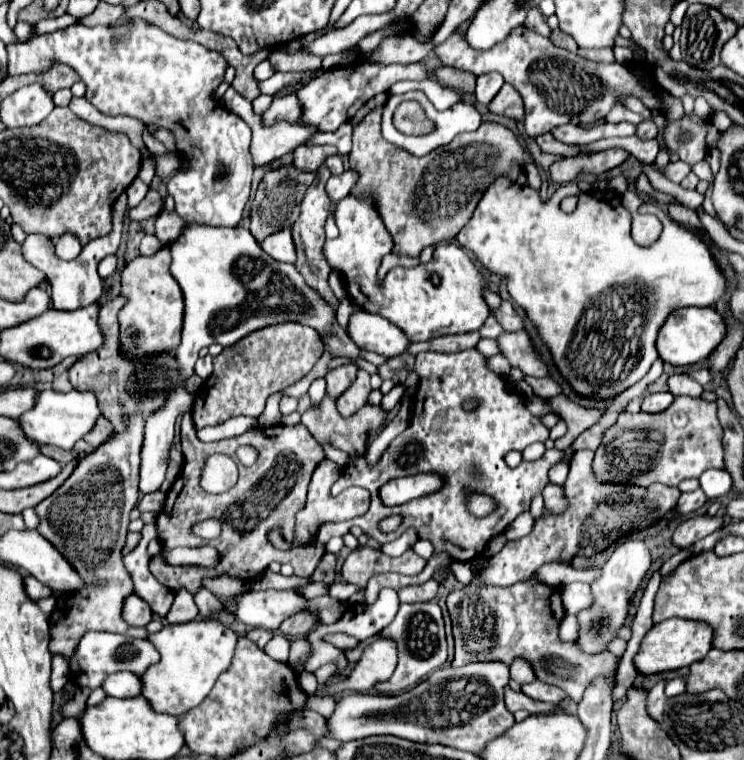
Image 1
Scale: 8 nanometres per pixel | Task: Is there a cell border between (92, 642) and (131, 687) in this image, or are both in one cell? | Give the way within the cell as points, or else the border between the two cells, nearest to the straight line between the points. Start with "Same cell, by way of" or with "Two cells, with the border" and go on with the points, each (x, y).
Two cells, with the border (101, 686), (103, 684), (103, 681), (105, 681), (105, 679), (109, 677), (109, 675), (118, 672), (131, 672), (135, 673), (135, 675), (141, 676)

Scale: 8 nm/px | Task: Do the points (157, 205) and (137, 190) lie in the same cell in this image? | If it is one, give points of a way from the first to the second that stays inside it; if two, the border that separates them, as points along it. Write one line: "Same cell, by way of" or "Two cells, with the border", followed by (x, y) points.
Two cells, with the border (128, 209), (136, 207), (145, 198), (145, 195), (148, 193), (149, 187)

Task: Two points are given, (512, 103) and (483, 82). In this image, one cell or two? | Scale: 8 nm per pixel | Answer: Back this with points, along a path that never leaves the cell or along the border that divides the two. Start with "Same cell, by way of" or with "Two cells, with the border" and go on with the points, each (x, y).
Two cells, with the border (488, 106), (506, 82)

